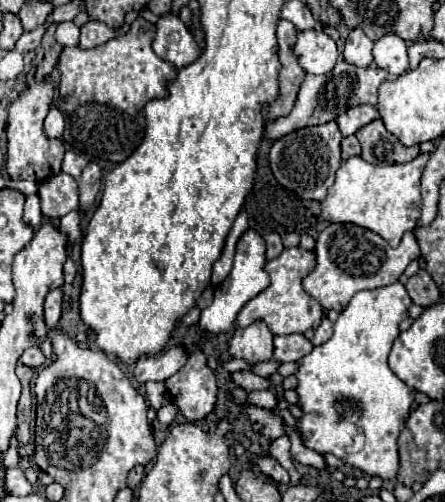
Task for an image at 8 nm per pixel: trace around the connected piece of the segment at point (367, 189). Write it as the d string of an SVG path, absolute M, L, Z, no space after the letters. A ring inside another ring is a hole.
M419 154L415 160L391 166L373 166L359 156L341 164L335 176L335 184L329 188L327 198L321 204L321 214L329 222L351 222L361 228L377 232L393 248L401 242L401 236L415 230L421 214L421 174L429 160L429 154Z

